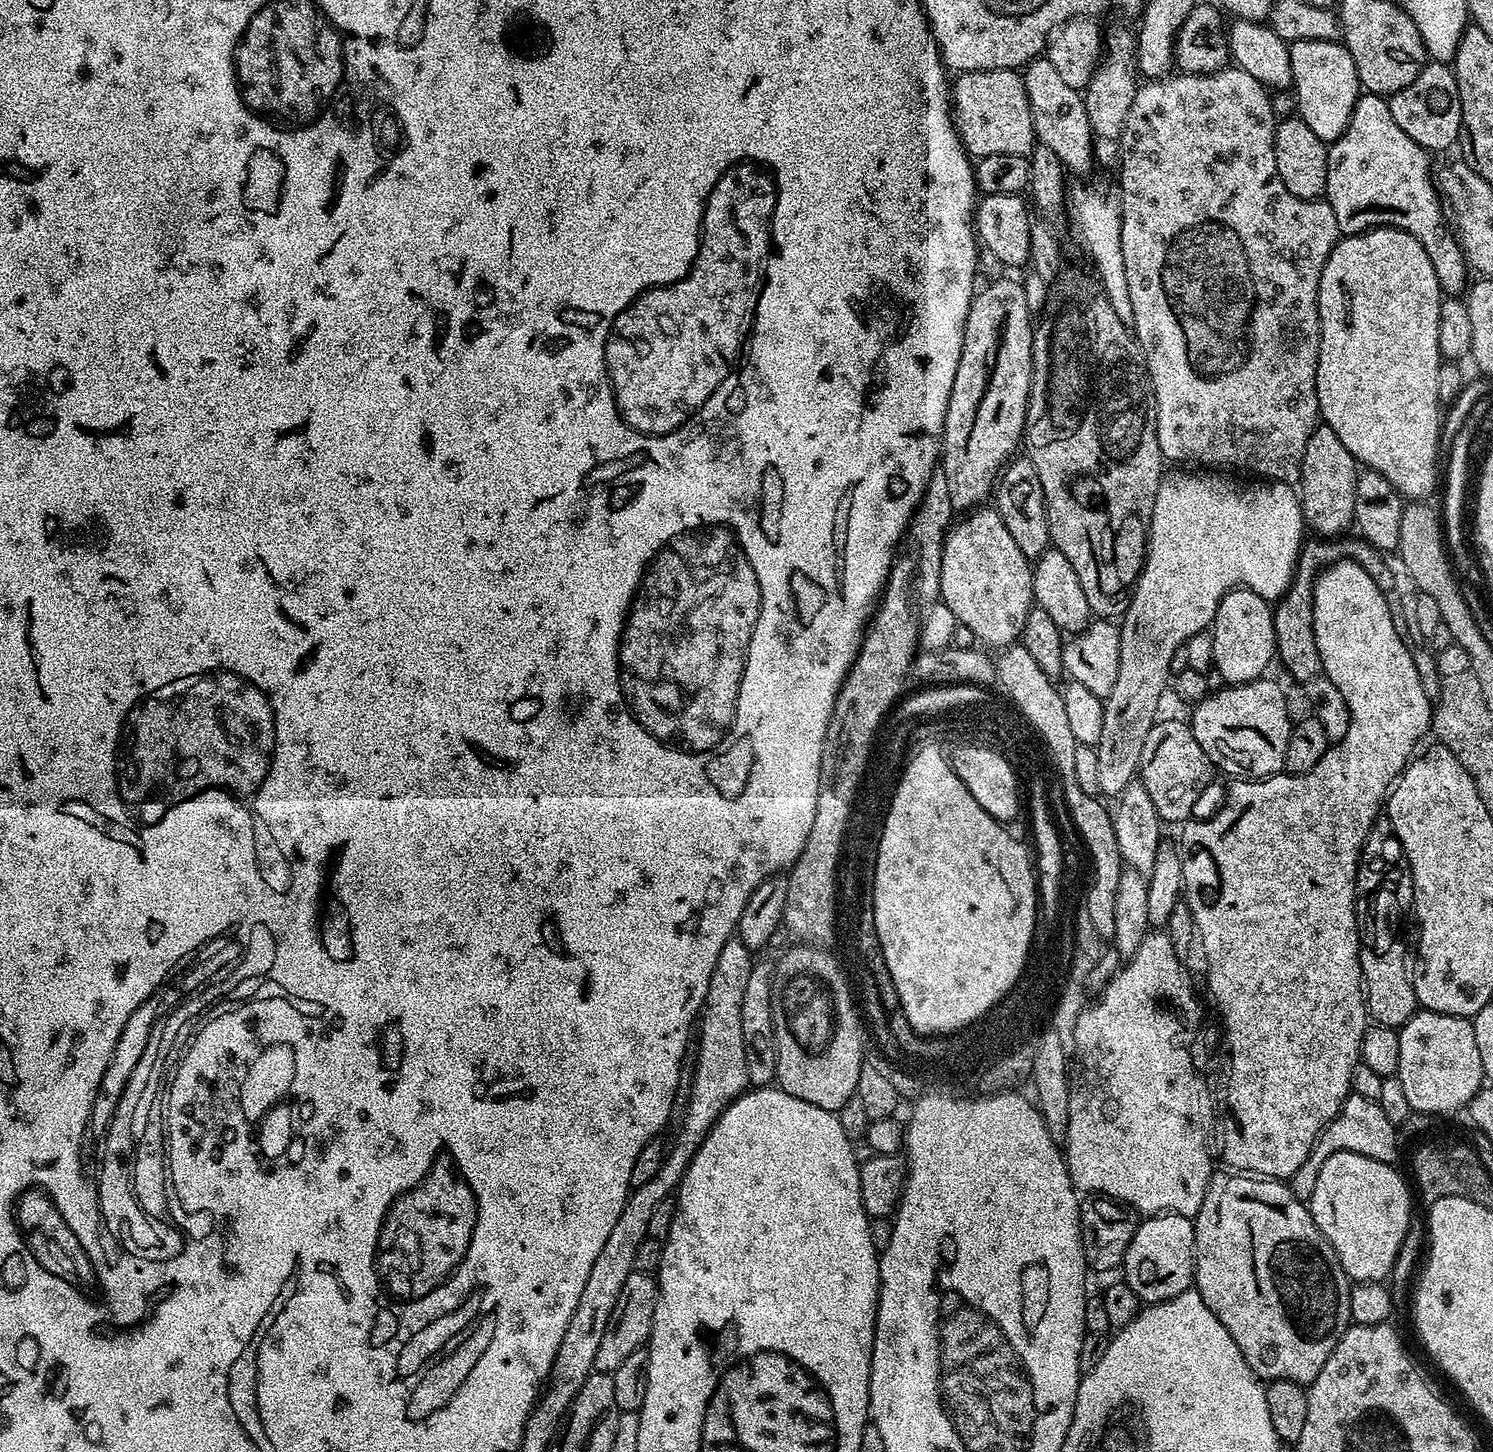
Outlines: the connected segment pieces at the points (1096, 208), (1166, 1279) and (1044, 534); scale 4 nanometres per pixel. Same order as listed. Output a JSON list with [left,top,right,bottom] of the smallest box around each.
[[1066,184,1134,326],[1123,1214,1196,1305],[994,458,1052,562]]

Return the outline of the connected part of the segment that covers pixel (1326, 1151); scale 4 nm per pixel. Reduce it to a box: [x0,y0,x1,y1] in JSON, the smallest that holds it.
[1290,1094,1398,1201]

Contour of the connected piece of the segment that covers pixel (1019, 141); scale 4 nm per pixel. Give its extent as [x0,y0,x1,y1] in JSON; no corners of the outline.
[950,68,1038,157]

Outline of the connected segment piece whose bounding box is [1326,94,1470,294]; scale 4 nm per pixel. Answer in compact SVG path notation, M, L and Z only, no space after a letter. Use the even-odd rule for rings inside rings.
M1361 95L1344 135L1331 141L1326 199L1344 236L1370 228L1397 228L1414 234L1426 254L1430 254L1430 262L1434 262L1434 274L1438 274L1441 289L1448 294L1460 294L1469 283L1470 269L1446 219L1431 159L1428 149L1418 146L1418 142L1394 122L1385 97Z

